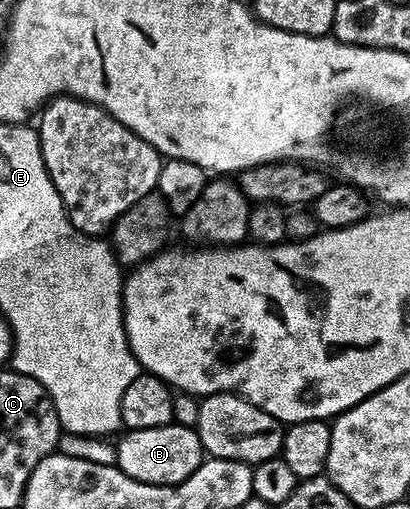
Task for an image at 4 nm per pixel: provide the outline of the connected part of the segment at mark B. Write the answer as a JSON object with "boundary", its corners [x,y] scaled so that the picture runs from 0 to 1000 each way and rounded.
{"boundary":[[[424,831],[398,839],[317,843],[295,862],[285,874],[280,910],[302,929],[320,933],[320,941],[339,941],[339,949],[434,953],[446,949],[446,941],[476,933],[505,898],[478,841],[456,835]]]}

